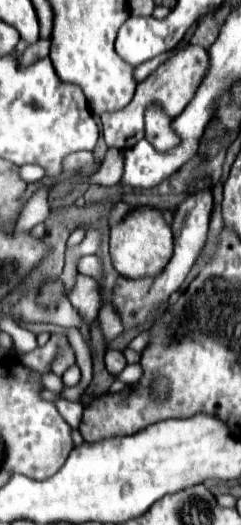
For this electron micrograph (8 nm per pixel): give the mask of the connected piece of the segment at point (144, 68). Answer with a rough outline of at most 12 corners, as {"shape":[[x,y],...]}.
{"shape":[[174,50],[164,52],[136,68],[134,76],[148,78],[156,68],[166,62]]}

